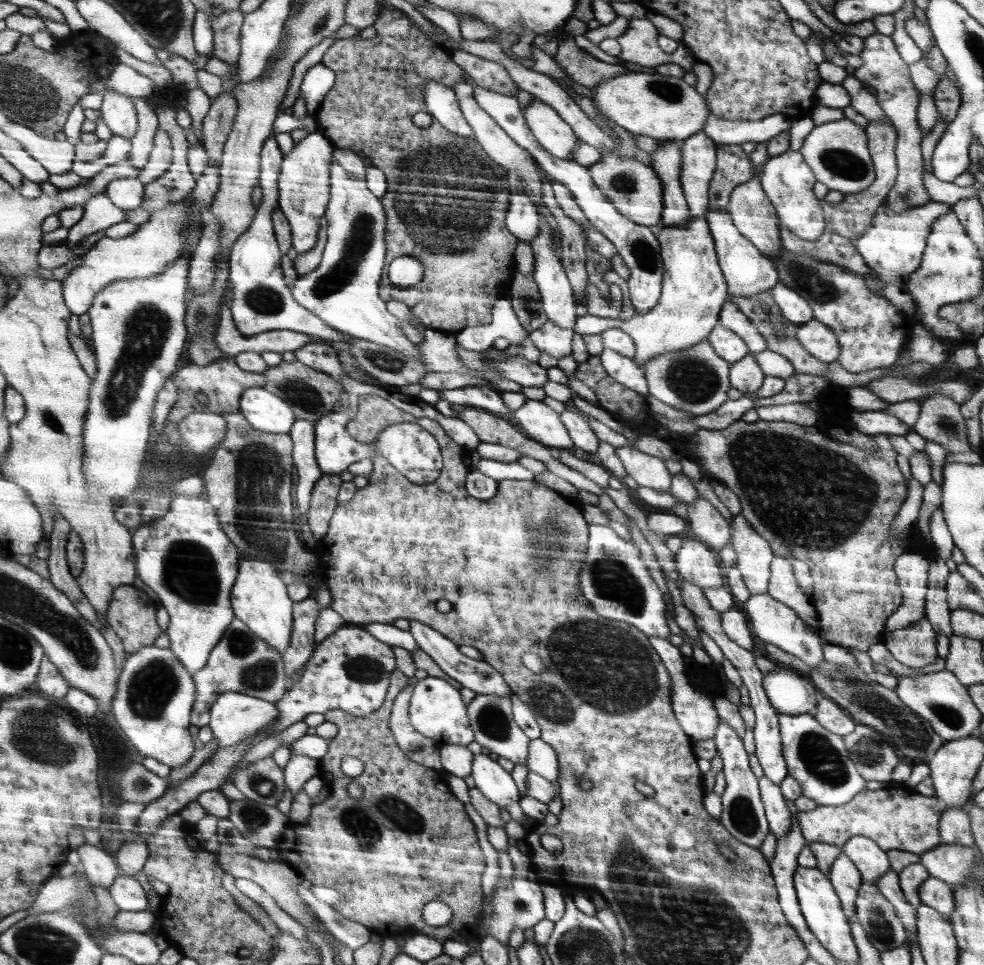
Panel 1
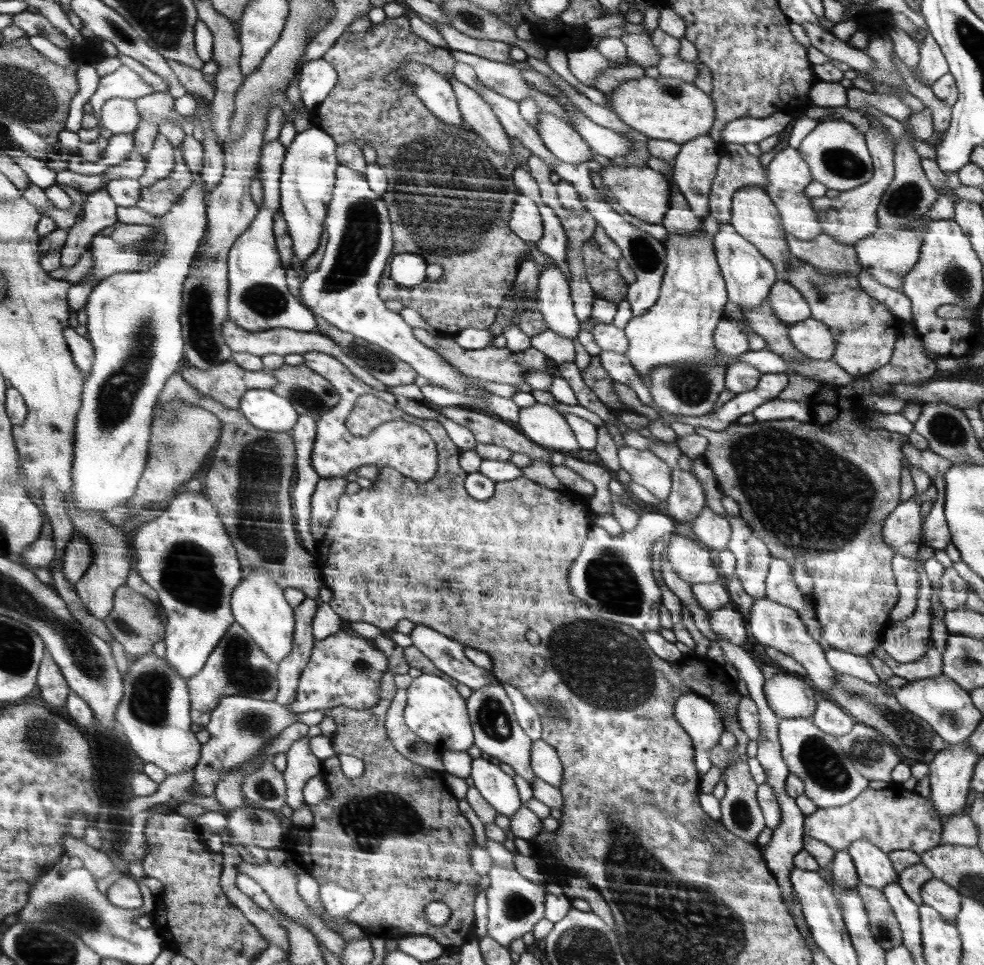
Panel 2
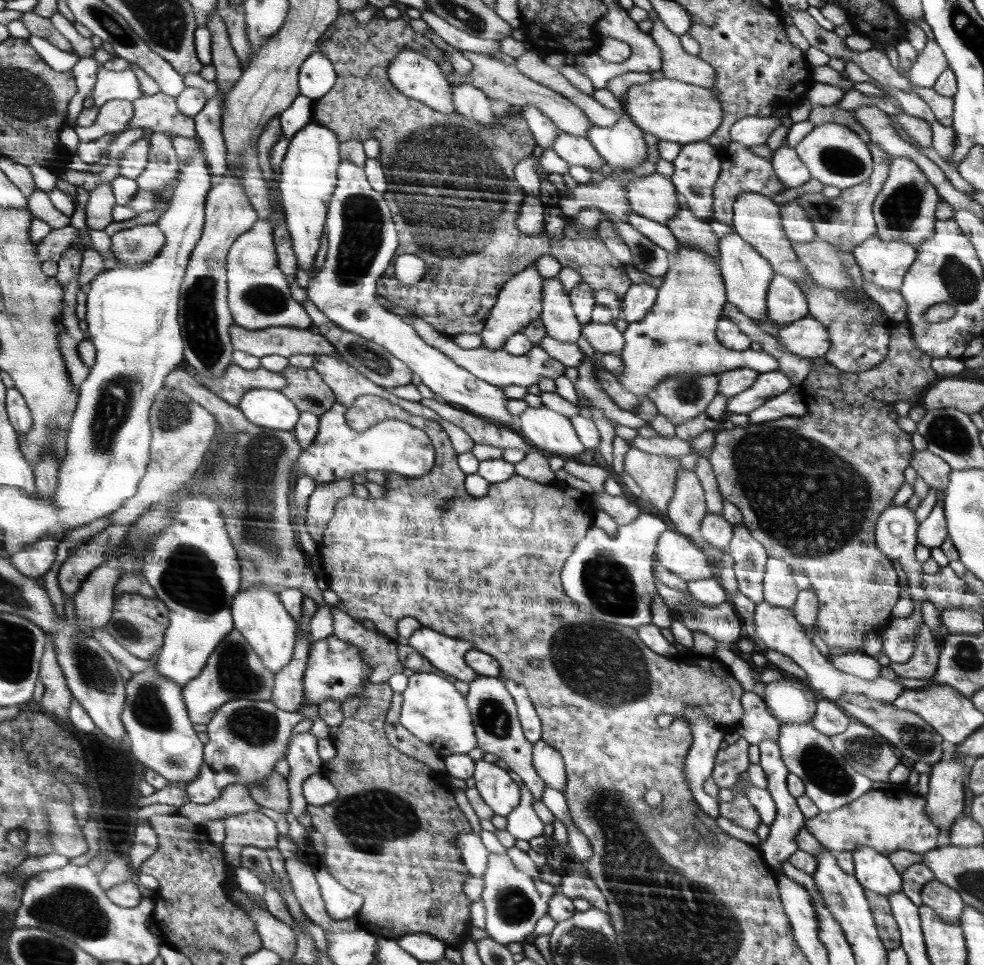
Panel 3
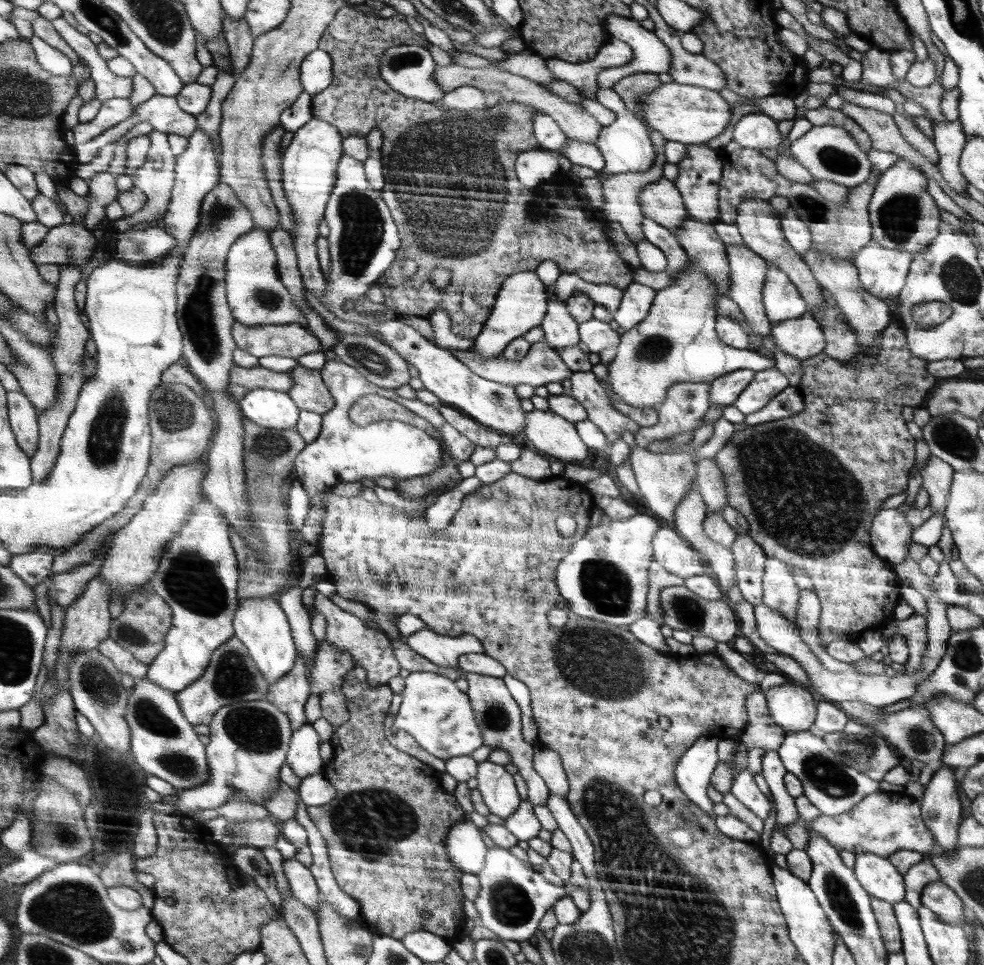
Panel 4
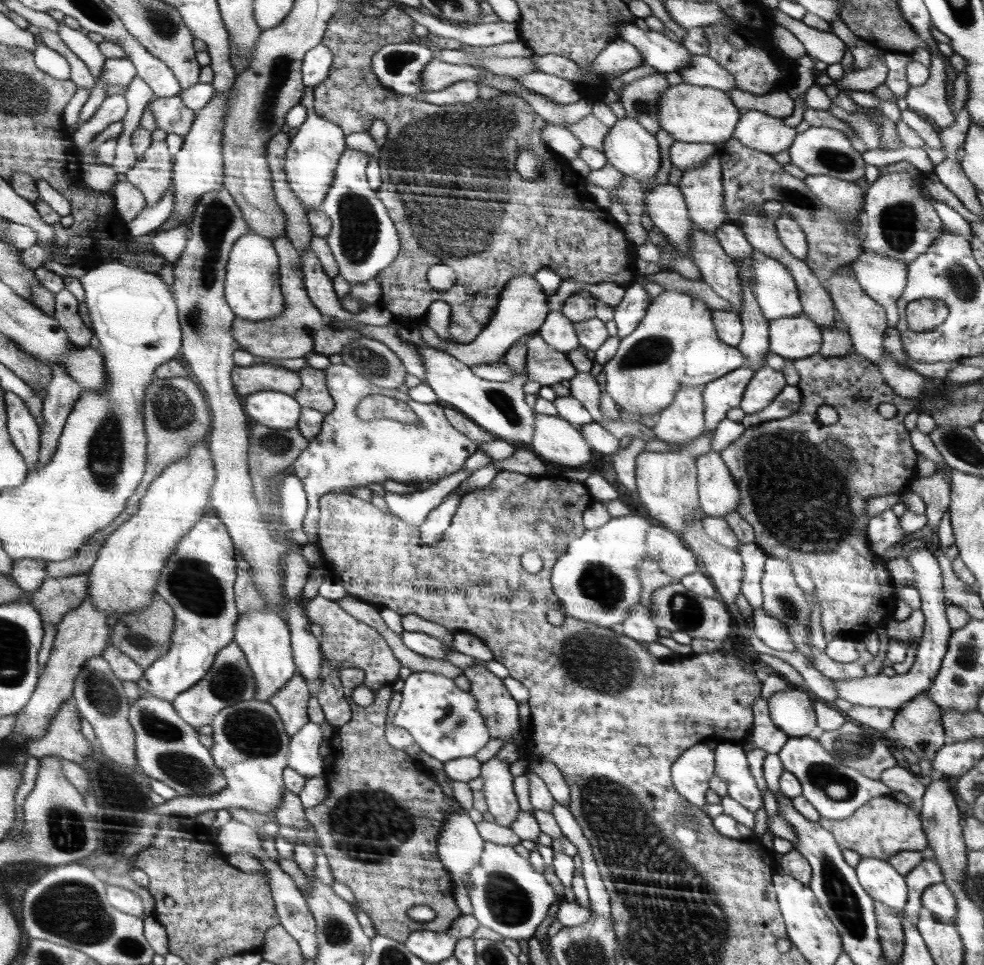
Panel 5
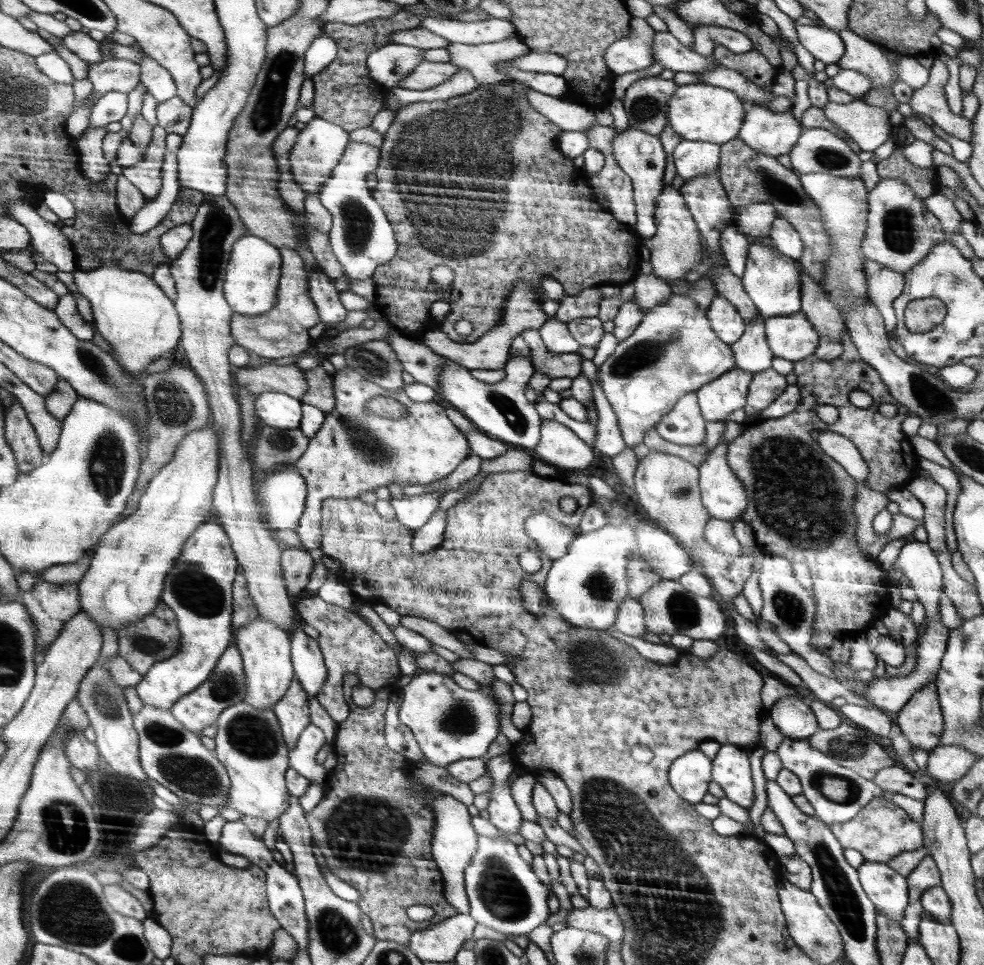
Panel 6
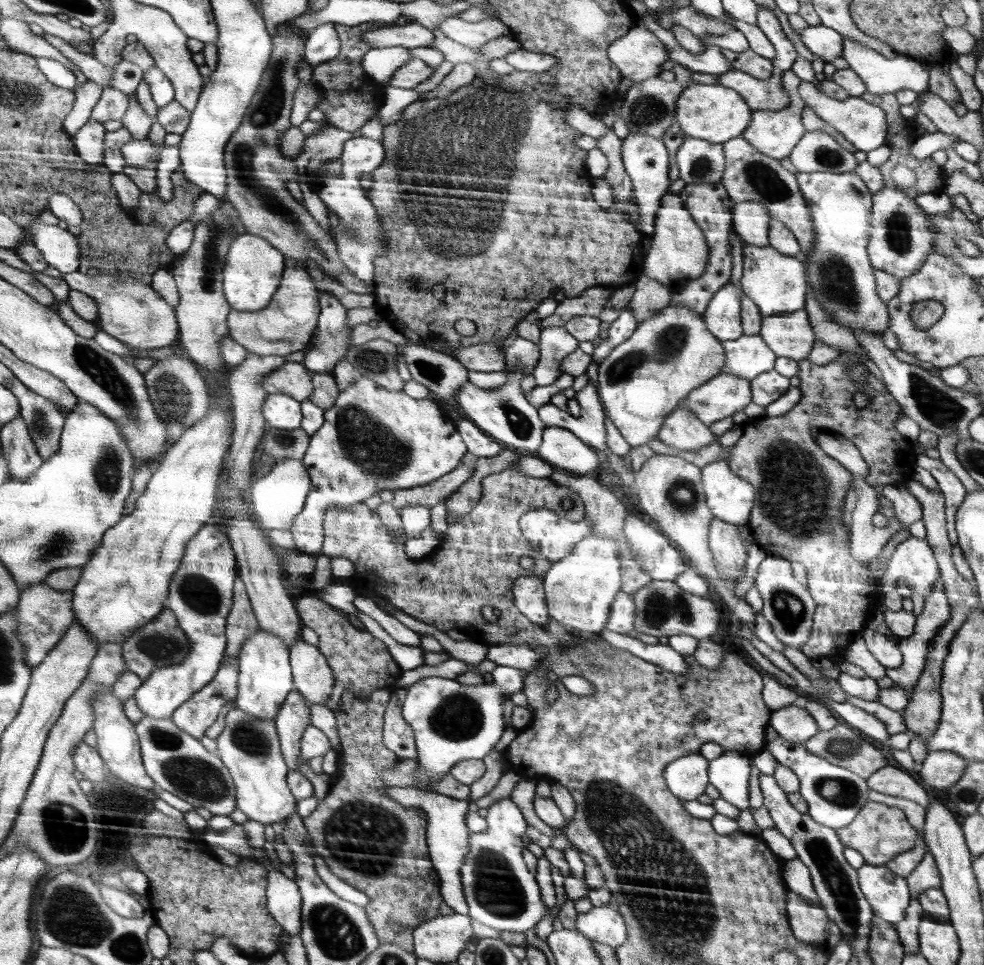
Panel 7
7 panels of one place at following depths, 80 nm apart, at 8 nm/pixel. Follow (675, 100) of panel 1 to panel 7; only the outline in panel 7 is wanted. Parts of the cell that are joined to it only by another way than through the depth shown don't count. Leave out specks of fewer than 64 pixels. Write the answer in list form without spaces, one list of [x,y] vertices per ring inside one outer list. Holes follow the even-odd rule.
[[[692,84],[684,87],[675,102],[675,122],[688,137],[712,143],[727,143],[747,130],[753,120],[753,109],[735,89],[720,84]]]

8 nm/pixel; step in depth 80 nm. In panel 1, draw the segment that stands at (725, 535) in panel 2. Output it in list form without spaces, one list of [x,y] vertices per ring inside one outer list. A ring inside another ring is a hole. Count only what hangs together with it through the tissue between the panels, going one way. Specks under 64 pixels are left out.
[[[704,497],[690,503],[685,512],[692,537],[700,539],[713,549],[719,549],[731,542],[731,524],[718,512],[714,505]]]

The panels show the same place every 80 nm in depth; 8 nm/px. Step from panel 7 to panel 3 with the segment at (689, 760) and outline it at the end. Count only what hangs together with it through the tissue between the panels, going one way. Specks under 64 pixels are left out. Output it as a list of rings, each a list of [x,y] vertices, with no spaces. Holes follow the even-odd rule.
[[[686,707],[681,712],[681,717],[687,722],[692,733],[692,744],[686,761],[684,761],[684,776],[686,776],[686,782],[692,792],[692,797],[696,800],[699,808],[708,816],[718,819],[719,817],[719,800],[712,798],[709,794],[704,792],[703,784],[707,780],[714,770],[716,753],[720,749],[721,742],[723,741],[725,731],[721,729],[712,719],[709,719],[708,715],[700,707]]]

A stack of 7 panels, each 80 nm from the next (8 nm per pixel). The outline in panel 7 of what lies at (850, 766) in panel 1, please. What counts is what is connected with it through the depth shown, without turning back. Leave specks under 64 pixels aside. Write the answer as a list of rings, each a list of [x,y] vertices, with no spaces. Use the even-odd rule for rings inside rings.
[[[780,737],[768,743],[768,750],[774,760],[796,774],[799,779],[799,794],[806,800],[808,814],[814,822],[839,830],[853,823],[855,816],[870,802],[868,799],[870,788],[866,786],[866,779],[856,776],[850,769],[841,768],[831,764],[831,761],[824,760],[823,757],[812,754],[806,744]]]

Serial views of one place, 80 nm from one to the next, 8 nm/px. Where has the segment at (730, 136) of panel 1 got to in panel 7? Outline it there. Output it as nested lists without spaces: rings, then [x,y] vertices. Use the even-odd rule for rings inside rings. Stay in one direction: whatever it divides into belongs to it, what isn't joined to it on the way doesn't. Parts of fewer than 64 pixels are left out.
[[[794,69],[786,70],[786,72],[782,73],[782,76],[782,91],[790,97],[790,104],[780,110],[753,110],[752,123],[742,134],[760,152],[767,153],[768,156],[778,160],[790,155],[792,150],[798,146],[799,140],[807,132],[802,121],[803,108],[806,104],[798,92],[802,80]]]

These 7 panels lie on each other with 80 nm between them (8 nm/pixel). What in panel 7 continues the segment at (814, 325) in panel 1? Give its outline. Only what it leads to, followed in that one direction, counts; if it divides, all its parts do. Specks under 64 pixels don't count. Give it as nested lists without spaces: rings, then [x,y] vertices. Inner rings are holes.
[[[805,309],[764,317],[759,335],[777,358],[807,359],[818,342]]]

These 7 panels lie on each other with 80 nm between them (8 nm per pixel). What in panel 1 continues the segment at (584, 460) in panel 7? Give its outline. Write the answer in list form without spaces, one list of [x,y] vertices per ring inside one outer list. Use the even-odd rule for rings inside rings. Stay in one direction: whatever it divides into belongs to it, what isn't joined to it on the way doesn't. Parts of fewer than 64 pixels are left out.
[[[528,399],[514,411],[511,420],[527,437],[540,444],[578,453],[570,432],[560,421],[560,414],[542,401]]]

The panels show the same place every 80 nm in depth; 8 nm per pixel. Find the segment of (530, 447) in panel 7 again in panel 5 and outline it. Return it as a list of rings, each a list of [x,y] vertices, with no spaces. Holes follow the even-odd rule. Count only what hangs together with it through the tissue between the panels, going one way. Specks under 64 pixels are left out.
[[[393,324],[398,330],[398,339],[414,345],[420,353],[420,359],[424,361],[425,379],[416,387],[409,388],[407,394],[412,400],[422,404],[432,404],[438,400],[444,400],[444,402],[448,402],[457,408],[467,418],[470,418],[472,422],[478,424],[480,428],[494,434],[496,438],[512,442],[517,447],[532,444],[535,437],[537,416],[524,401],[526,395],[524,386],[528,382],[526,342],[518,344],[517,341],[512,344],[509,353],[508,361],[511,369],[515,372],[515,376],[506,382],[496,382],[476,376],[470,366],[456,360],[454,356],[440,352],[439,349],[432,348],[431,345],[424,344],[423,335],[419,328]]]

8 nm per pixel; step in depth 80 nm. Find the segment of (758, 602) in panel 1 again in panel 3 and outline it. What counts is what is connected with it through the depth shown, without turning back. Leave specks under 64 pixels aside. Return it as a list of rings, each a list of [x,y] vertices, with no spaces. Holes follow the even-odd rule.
[[[766,601],[755,603],[754,621],[755,635],[758,638],[759,644],[762,644],[768,649],[777,650],[794,660],[806,672],[807,684],[814,690],[818,690],[826,699],[835,701],[843,694],[854,693],[867,696],[874,700],[883,700],[892,703],[893,700],[896,700],[900,696],[900,693],[906,690],[905,686],[902,686],[901,682],[899,682],[900,677],[886,679],[885,677],[878,676],[876,680],[864,680],[858,678],[858,676],[834,668],[828,662],[828,657],[822,655],[818,651],[818,647],[807,637],[806,629],[804,625],[798,622],[793,609],[775,607]]]

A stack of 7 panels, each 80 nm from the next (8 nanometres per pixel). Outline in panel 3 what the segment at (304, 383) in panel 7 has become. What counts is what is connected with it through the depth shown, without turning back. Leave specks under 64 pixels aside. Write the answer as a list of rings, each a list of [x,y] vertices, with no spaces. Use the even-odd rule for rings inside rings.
[[[232,364],[227,368],[224,378],[220,379],[211,379],[196,372],[192,372],[192,375],[216,396],[222,397],[228,404],[236,407],[248,391],[260,388],[279,391],[287,386],[287,379],[282,373],[272,372],[262,367],[248,370]]]

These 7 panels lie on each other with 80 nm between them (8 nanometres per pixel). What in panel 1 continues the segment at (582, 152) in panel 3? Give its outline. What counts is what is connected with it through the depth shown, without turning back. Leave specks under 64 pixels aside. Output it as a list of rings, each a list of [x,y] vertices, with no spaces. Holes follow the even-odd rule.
[[[536,100],[522,113],[530,132],[546,152],[561,159],[571,160],[579,137],[554,108]]]

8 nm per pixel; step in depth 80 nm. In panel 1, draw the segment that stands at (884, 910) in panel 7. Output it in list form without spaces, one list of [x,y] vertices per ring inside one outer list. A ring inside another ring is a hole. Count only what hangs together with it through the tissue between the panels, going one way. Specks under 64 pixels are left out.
[[[854,836],[841,846],[841,852],[856,865],[864,883],[874,883],[891,870],[887,851],[866,836]]]

